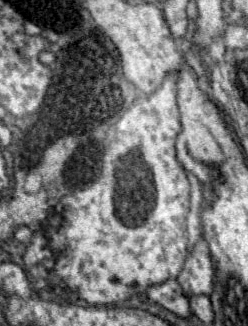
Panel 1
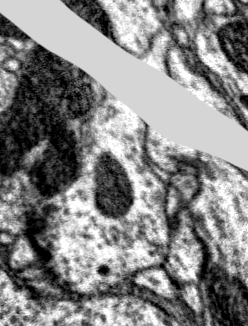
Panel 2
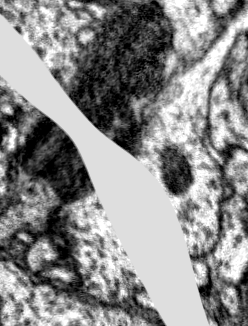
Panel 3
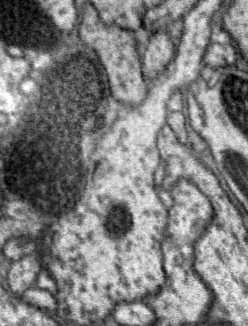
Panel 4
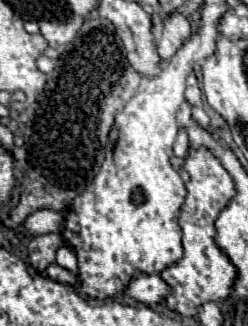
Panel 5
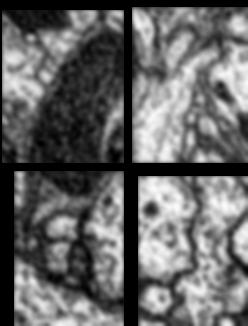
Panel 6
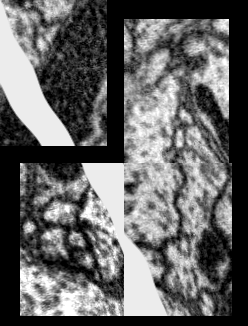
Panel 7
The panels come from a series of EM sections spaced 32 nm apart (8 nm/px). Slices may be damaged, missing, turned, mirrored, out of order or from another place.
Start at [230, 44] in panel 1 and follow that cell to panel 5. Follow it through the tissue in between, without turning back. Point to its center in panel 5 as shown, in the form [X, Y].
[235, 28]

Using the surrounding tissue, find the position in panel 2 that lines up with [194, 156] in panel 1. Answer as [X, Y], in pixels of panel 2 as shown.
[164, 155]

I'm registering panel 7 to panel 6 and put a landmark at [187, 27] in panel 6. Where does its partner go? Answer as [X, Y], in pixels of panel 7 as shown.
[169, 36]

